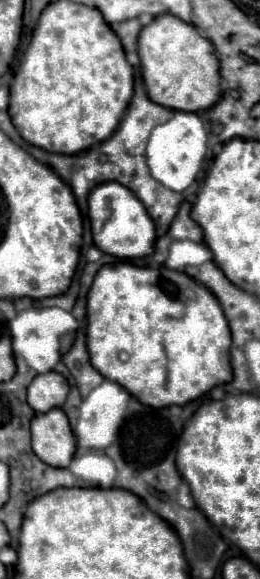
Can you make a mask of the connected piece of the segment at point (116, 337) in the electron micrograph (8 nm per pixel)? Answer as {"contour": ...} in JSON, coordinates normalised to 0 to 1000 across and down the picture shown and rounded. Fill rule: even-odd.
{"contour":[[[488,453],[396,459],[342,504],[335,504],[335,553],[350,546],[350,629],[412,656],[435,656],[488,670],[542,698],[581,705],[635,701],[704,701],[765,684],[796,680],[842,663],[873,663],[888,646],[881,629],[881,598],[888,570],[827,508],[781,497],[712,470],[658,463],[558,463],[512,459]],[[465,611],[488,611],[488,622],[465,622]]]}

